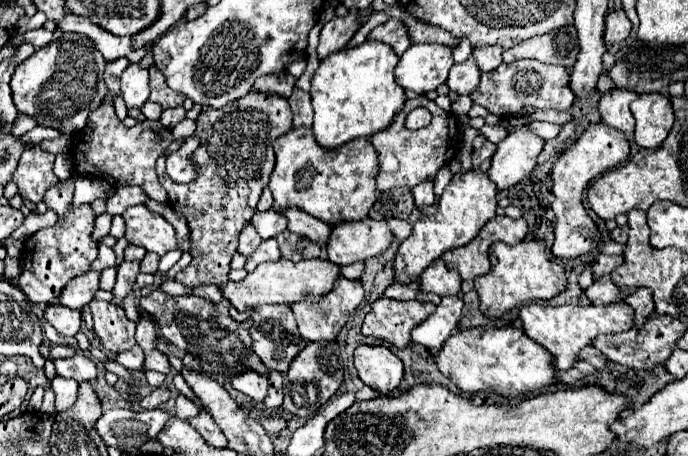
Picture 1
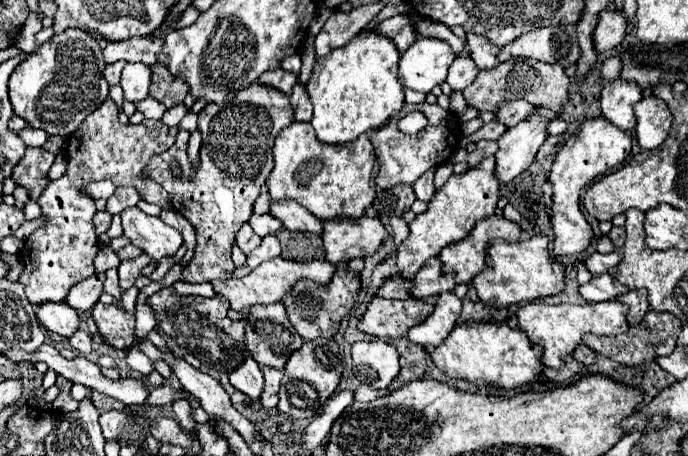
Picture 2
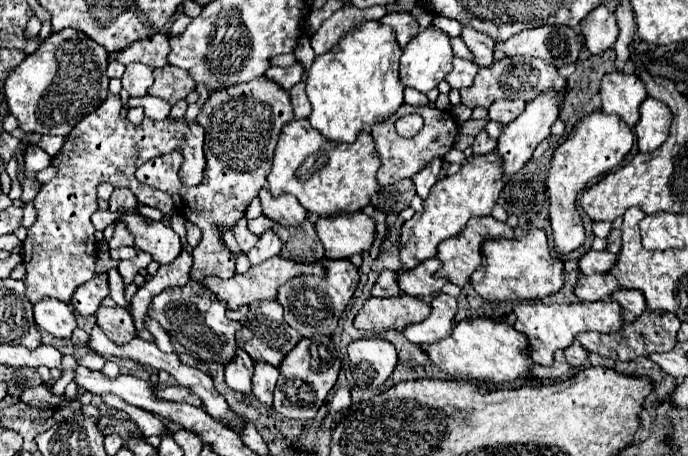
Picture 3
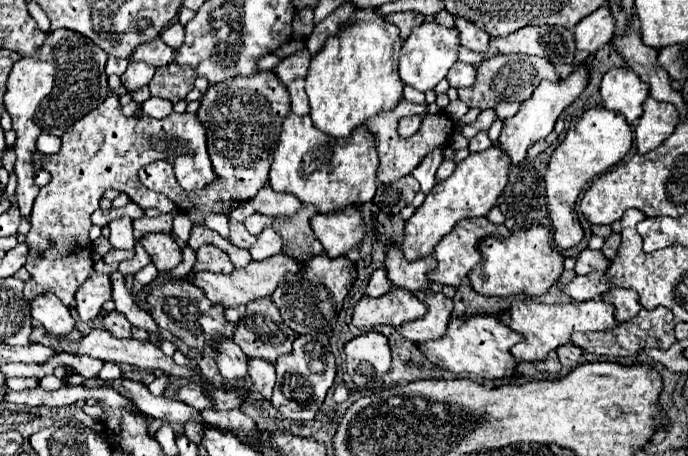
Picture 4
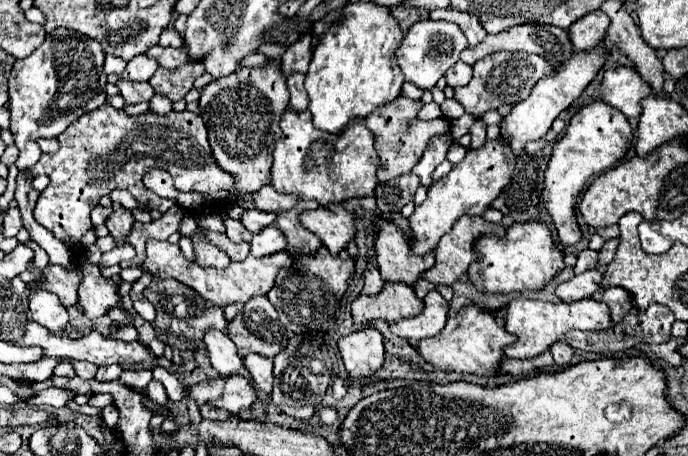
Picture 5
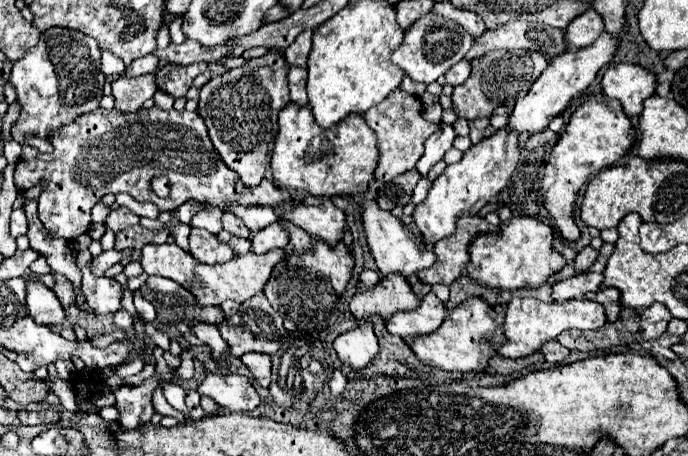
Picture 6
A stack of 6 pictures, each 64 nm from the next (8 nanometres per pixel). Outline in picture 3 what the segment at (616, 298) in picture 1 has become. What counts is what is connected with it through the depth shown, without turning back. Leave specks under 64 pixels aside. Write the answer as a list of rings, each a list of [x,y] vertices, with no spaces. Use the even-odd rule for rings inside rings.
[[[596,274],[596,276],[586,276],[578,280],[574,292],[580,300],[584,302],[596,302],[596,300],[610,300],[614,292],[620,290],[618,280],[612,274]]]

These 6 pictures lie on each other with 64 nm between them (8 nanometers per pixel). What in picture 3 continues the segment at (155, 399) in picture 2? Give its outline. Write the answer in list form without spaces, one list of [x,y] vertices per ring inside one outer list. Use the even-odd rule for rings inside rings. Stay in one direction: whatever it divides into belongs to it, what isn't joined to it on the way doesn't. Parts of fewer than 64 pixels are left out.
[[[162,386],[154,390],[154,396],[158,400],[170,400],[170,402],[188,402],[188,404],[196,404],[200,406],[200,400],[196,396],[192,396],[188,392],[188,388],[184,386]]]

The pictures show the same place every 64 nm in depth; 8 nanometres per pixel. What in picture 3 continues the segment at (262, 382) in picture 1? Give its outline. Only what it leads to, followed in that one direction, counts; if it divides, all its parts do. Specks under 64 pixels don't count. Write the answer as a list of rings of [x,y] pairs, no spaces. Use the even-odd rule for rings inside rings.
[[[240,350],[232,364],[226,364],[226,384],[242,394],[252,394],[252,376],[254,376],[254,360]]]

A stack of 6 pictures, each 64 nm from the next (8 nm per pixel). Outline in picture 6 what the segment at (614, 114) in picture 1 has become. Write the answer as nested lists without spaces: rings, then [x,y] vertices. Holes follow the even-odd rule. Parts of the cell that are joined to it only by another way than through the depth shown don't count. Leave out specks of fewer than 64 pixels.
[[[616,64],[602,76],[602,92],[610,100],[618,100],[626,116],[638,116],[642,102],[656,90],[656,76],[642,66]]]

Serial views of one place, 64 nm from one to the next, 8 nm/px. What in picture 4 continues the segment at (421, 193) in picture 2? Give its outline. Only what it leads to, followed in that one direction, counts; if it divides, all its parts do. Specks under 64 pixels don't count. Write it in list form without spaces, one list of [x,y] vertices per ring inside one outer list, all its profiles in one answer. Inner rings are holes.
[[[434,152],[432,156],[426,156],[424,164],[416,172],[412,172],[412,176],[420,182],[420,190],[424,194],[428,194],[436,184],[436,170],[440,164],[442,164],[442,152]]]

